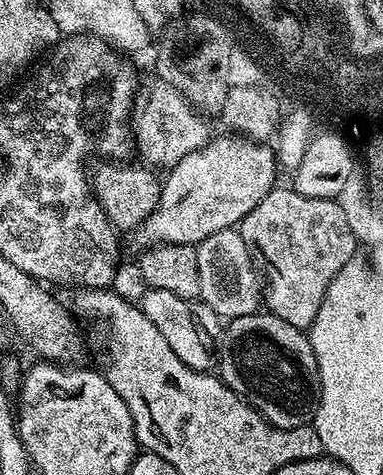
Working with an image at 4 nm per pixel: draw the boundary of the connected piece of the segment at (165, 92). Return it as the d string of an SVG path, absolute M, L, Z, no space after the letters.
M155 81L147 92L140 94L133 104L133 147L139 150L144 164L151 169L170 169L181 157L210 143L213 138L211 123L200 108L177 93L168 83Z

